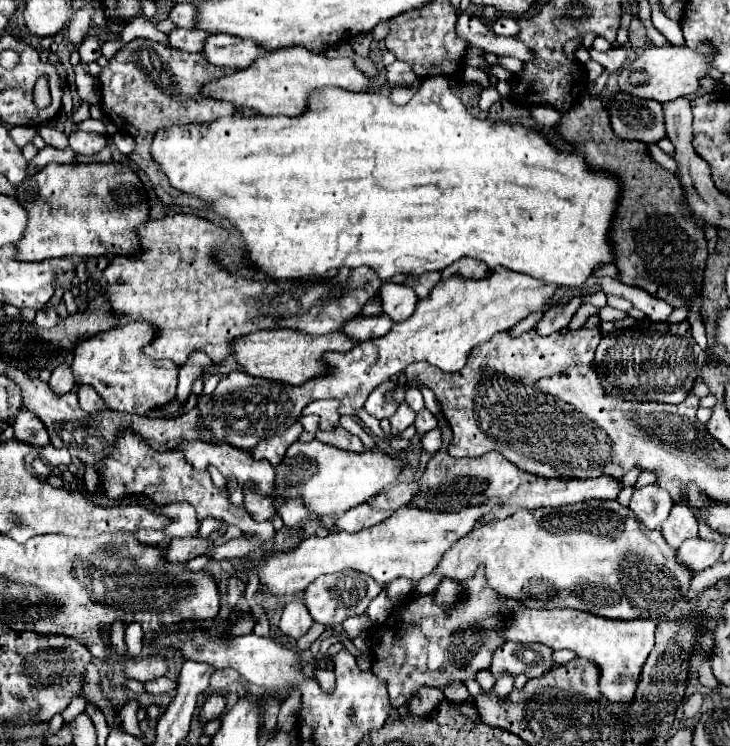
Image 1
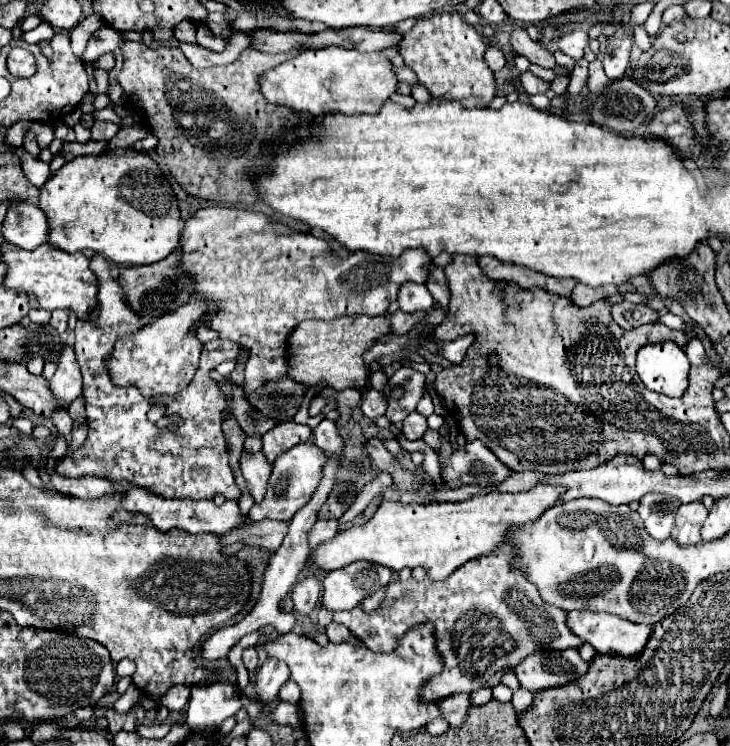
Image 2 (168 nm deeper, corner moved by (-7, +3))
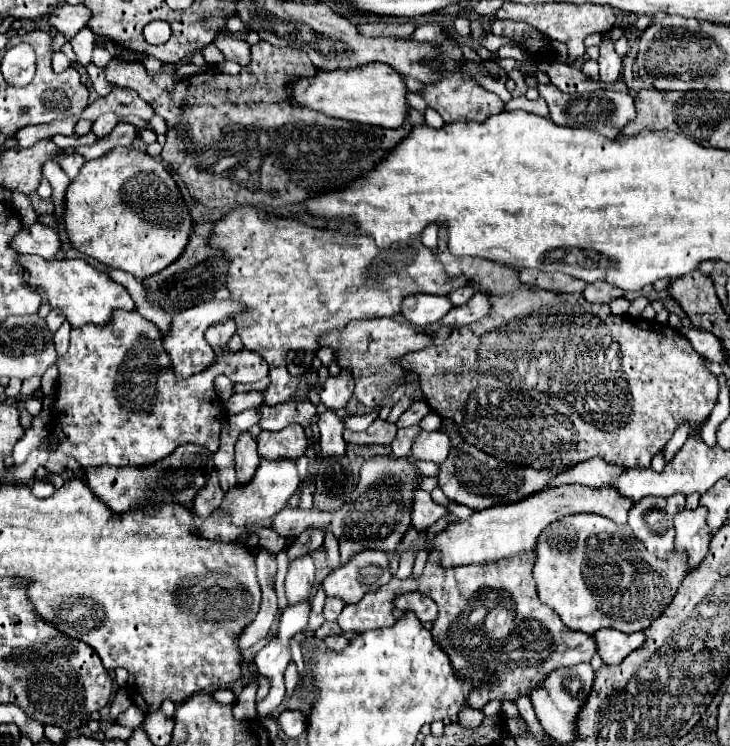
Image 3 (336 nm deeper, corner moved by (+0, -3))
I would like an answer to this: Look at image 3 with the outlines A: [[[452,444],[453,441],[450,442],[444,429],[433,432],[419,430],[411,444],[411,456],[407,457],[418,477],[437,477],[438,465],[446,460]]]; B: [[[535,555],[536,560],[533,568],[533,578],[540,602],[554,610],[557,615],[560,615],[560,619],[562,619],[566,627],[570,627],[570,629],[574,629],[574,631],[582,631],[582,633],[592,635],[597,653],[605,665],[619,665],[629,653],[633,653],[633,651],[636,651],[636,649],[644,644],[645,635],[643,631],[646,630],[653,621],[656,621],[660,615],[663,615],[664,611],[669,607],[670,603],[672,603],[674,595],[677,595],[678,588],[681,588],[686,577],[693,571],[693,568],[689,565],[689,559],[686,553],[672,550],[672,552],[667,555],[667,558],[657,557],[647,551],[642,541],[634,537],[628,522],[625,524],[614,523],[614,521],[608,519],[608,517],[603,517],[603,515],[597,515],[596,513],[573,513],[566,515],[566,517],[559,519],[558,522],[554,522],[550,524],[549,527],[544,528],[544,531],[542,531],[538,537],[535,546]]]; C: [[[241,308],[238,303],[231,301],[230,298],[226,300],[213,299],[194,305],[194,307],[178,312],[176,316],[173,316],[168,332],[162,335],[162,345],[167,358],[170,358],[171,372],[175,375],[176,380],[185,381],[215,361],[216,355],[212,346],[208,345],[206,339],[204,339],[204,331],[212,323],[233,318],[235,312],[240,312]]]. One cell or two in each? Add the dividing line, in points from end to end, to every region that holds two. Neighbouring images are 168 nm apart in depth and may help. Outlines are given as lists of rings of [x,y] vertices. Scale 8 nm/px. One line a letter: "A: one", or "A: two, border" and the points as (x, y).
A: two, border (410, 456), (430, 460), (437, 465)
B: two, border (642, 632), (627, 633), (613, 628), (602, 627), (593, 636)
C: one

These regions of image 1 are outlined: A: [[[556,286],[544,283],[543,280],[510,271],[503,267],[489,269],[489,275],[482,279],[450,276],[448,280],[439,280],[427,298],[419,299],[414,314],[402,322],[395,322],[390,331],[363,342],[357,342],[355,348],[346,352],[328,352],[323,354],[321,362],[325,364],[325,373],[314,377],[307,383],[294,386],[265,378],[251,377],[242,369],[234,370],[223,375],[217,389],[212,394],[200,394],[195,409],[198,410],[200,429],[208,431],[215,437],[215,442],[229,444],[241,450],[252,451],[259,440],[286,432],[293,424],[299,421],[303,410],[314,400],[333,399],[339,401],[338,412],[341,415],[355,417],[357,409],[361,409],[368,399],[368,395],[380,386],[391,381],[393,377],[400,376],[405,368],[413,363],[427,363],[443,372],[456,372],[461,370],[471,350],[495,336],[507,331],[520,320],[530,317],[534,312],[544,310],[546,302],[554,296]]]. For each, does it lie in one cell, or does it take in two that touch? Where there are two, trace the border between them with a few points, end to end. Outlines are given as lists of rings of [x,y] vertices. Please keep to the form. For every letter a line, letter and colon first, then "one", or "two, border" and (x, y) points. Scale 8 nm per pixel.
A: one

